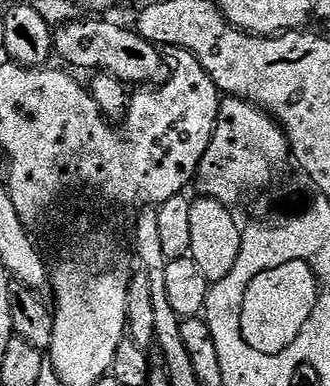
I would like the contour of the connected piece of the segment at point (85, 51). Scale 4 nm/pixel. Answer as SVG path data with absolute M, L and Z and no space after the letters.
M103 17L75 19L64 27L56 26L53 31L53 51L67 63L75 67L84 67L90 73L114 73L124 84L155 85L164 78L163 55L158 46L145 41L138 30L118 27L115 23L106 23Z

